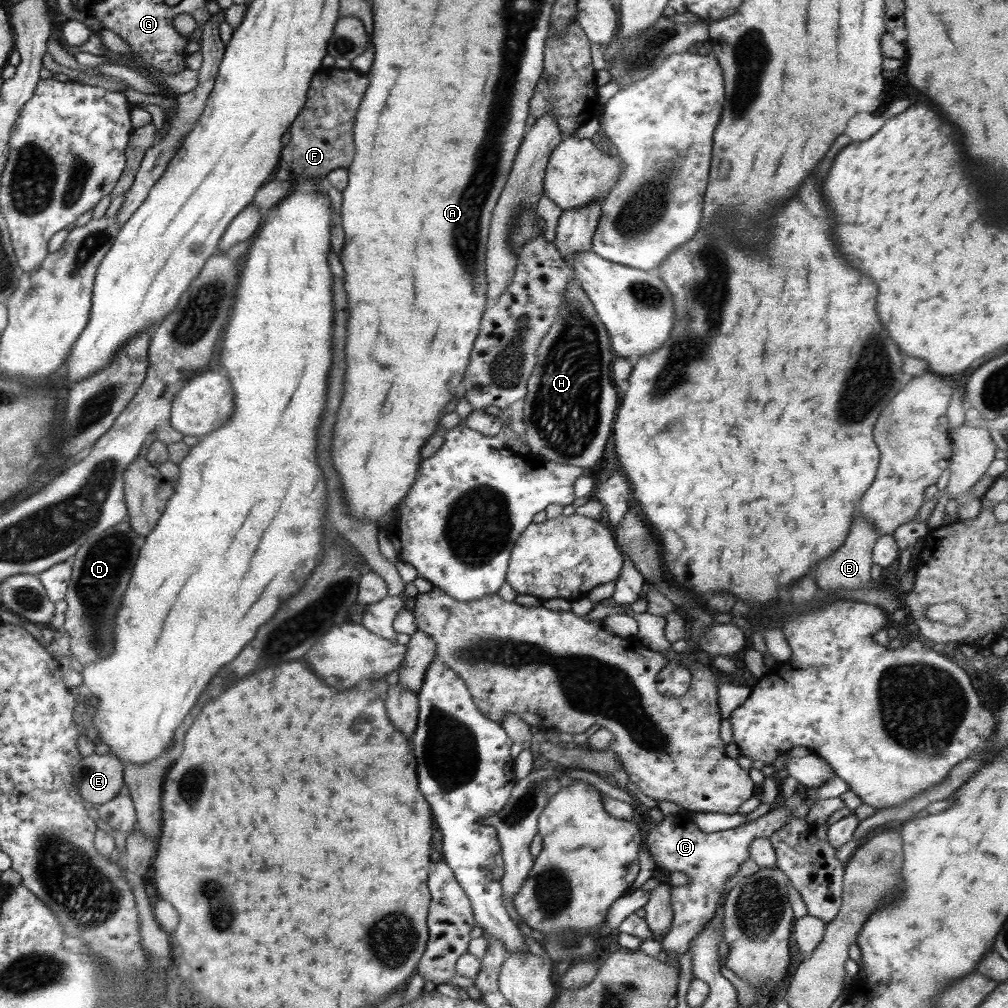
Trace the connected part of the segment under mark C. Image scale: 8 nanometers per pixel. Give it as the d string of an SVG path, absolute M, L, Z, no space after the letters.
M809 803L800 804L794 809L774 806L761 818L737 828L720 832L702 832L692 822L687 813L664 816L662 822L656 824L650 818L649 828L643 828L647 834L648 851L654 859L656 868L668 872L683 872L690 882L686 886L670 886L665 893L671 897L673 919L669 931L660 941L663 954L680 956L690 949L690 944L705 929L719 909L719 902L728 880L738 873L740 862L750 857L749 847L756 838L769 839L775 831L782 828L792 817L808 815Z

